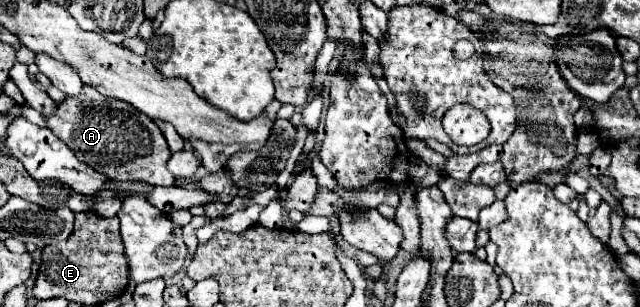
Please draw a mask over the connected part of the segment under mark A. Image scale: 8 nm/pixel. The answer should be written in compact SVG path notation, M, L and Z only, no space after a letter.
M89 85L79 97L65 99L53 115L47 117L49 129L77 155L79 161L105 173L117 181L143 181L151 185L171 187L175 175L167 169L171 157L169 145L161 129L147 115L139 113L125 101L103 97Z

